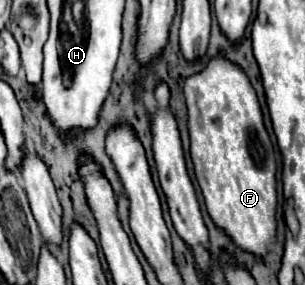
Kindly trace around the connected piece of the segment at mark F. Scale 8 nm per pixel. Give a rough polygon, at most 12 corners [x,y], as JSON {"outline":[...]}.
{"outline":[[222,56],[184,84],[212,222],[264,258],[276,160],[248,76]]}

